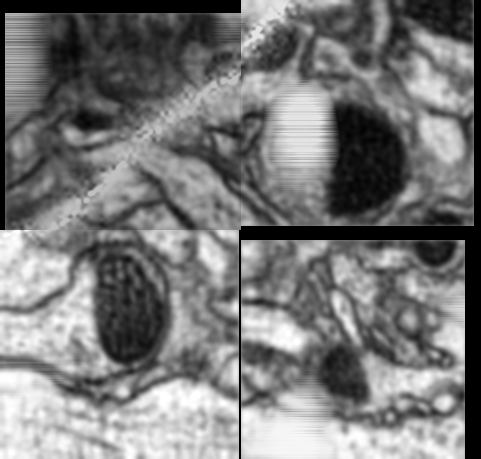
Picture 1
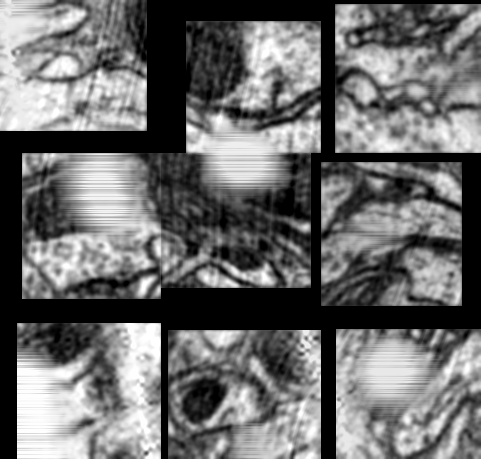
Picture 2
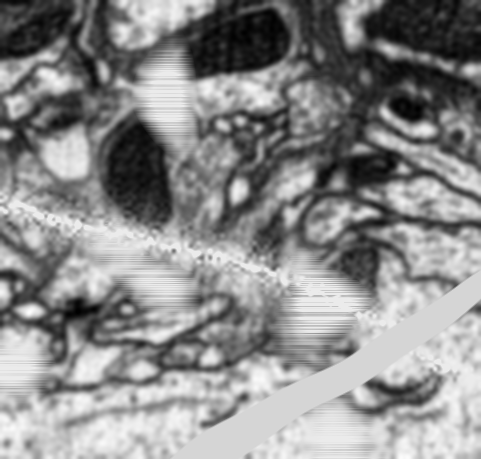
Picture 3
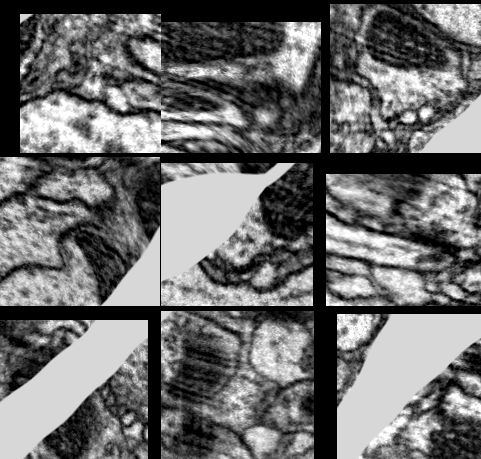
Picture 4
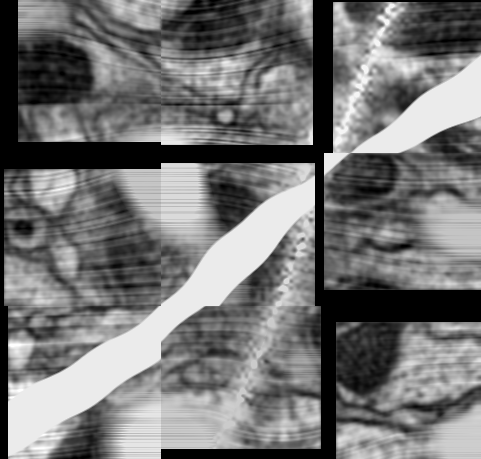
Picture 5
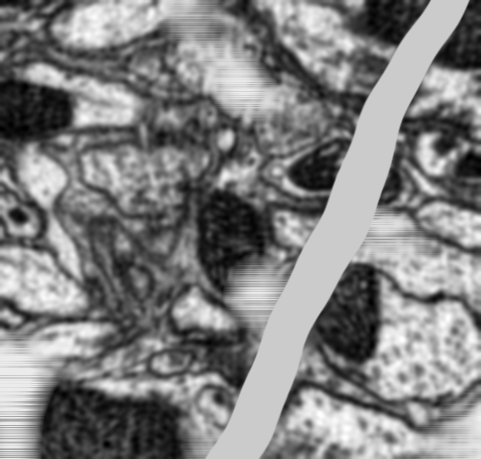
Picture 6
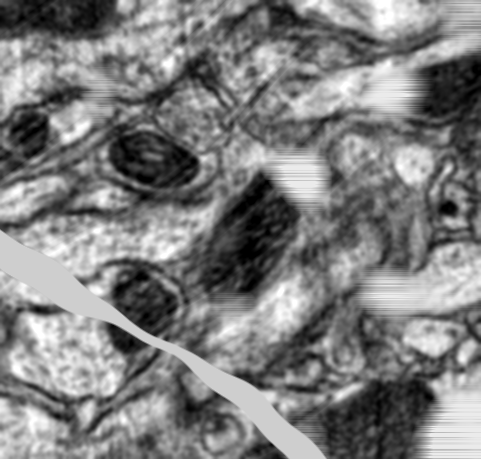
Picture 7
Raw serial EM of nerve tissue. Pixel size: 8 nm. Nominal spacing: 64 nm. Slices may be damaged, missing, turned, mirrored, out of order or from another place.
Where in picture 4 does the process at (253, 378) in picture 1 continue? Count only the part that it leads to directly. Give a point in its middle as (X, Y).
(143, 96)

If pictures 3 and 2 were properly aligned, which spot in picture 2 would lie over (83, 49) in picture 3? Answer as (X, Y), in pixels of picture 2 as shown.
(101, 365)

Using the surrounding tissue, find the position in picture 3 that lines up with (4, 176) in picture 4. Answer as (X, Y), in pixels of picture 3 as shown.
(421, 202)

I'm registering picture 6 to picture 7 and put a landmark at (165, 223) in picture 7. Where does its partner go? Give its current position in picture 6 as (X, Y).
(308, 216)

